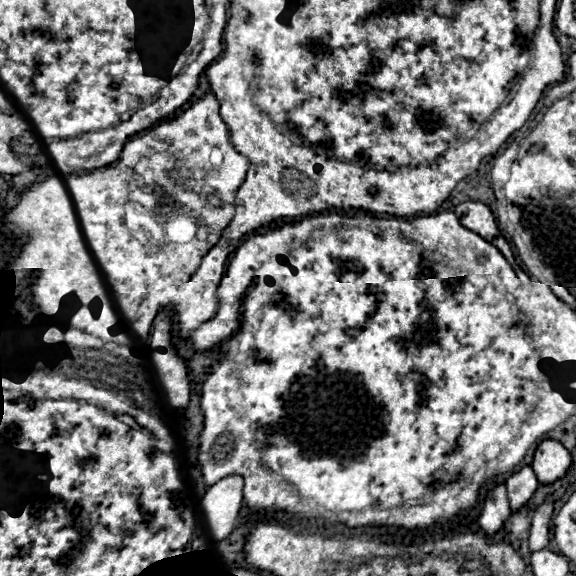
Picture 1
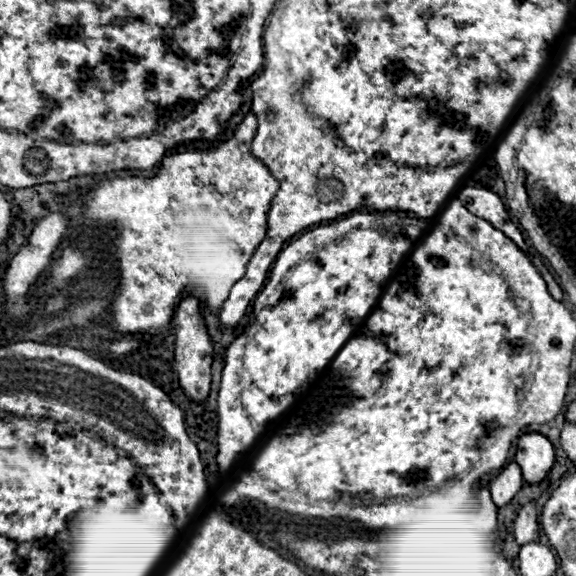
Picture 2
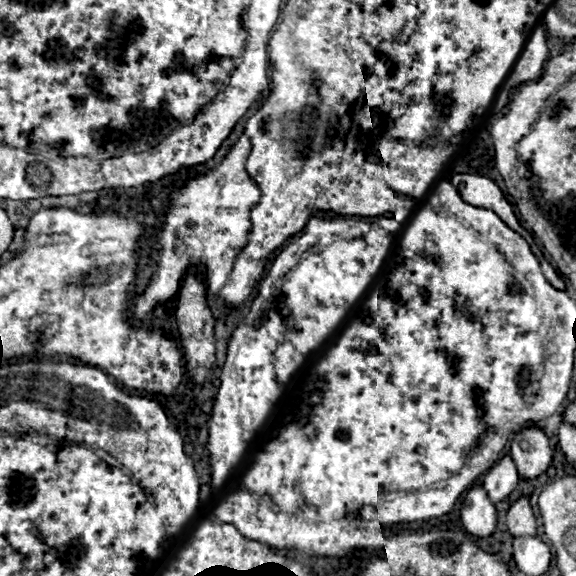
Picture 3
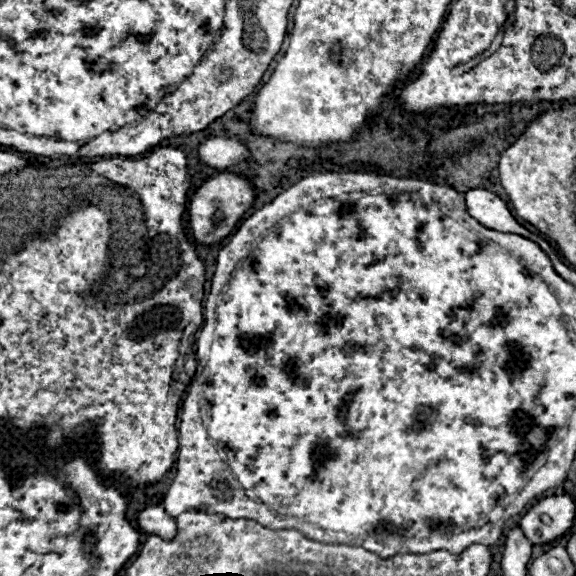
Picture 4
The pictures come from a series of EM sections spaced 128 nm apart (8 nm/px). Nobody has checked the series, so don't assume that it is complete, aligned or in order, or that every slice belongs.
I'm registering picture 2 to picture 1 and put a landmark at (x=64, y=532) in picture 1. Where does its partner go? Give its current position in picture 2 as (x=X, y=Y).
(x=53, y=550)

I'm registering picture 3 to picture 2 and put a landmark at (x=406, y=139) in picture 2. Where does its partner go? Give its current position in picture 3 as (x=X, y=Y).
(x=404, y=128)

